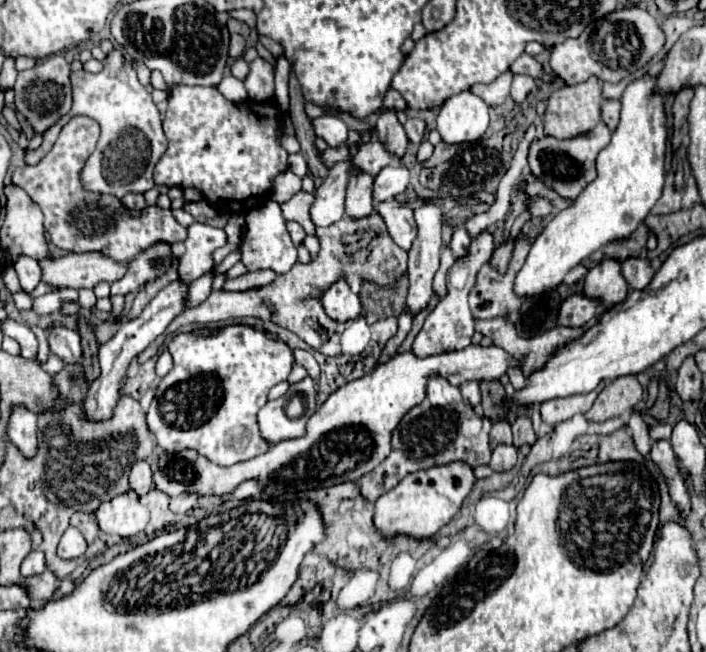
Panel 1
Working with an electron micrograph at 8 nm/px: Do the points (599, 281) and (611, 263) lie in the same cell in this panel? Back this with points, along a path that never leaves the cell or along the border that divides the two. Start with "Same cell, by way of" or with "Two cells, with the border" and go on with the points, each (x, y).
Same cell, by way of (601, 281)

